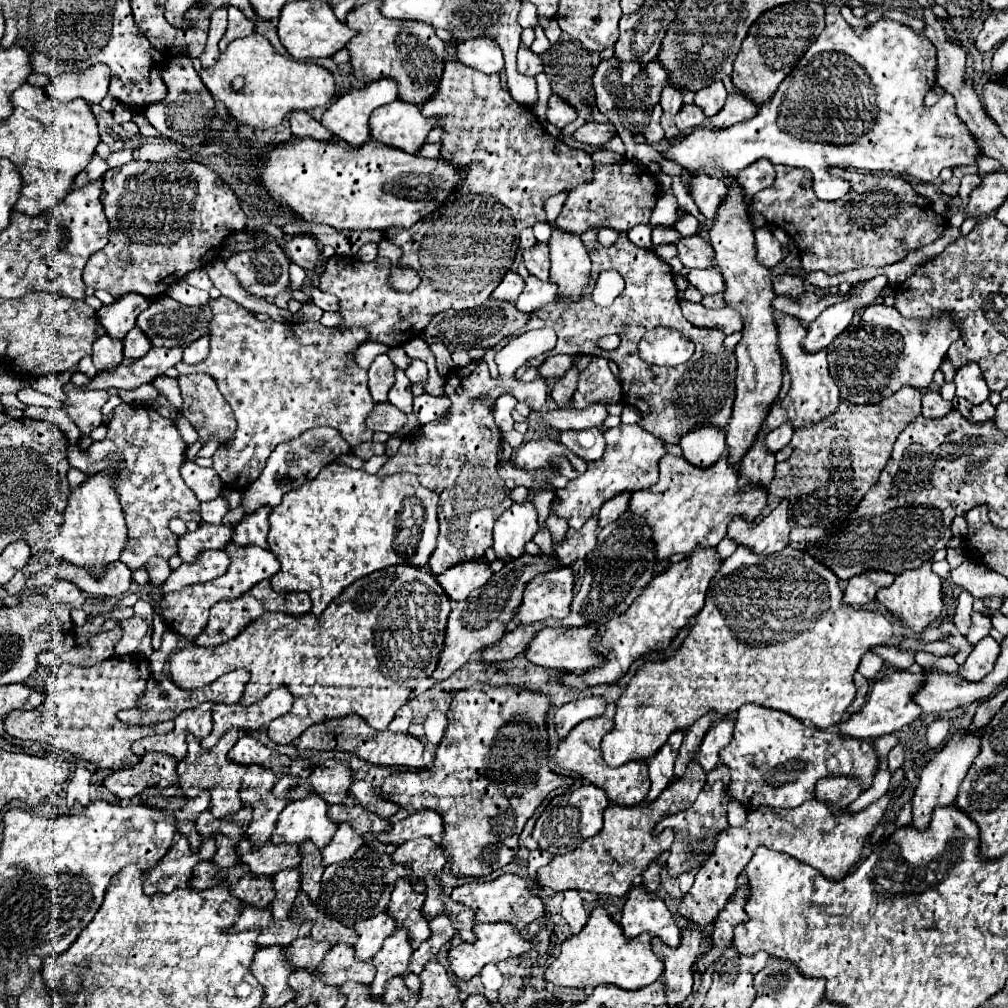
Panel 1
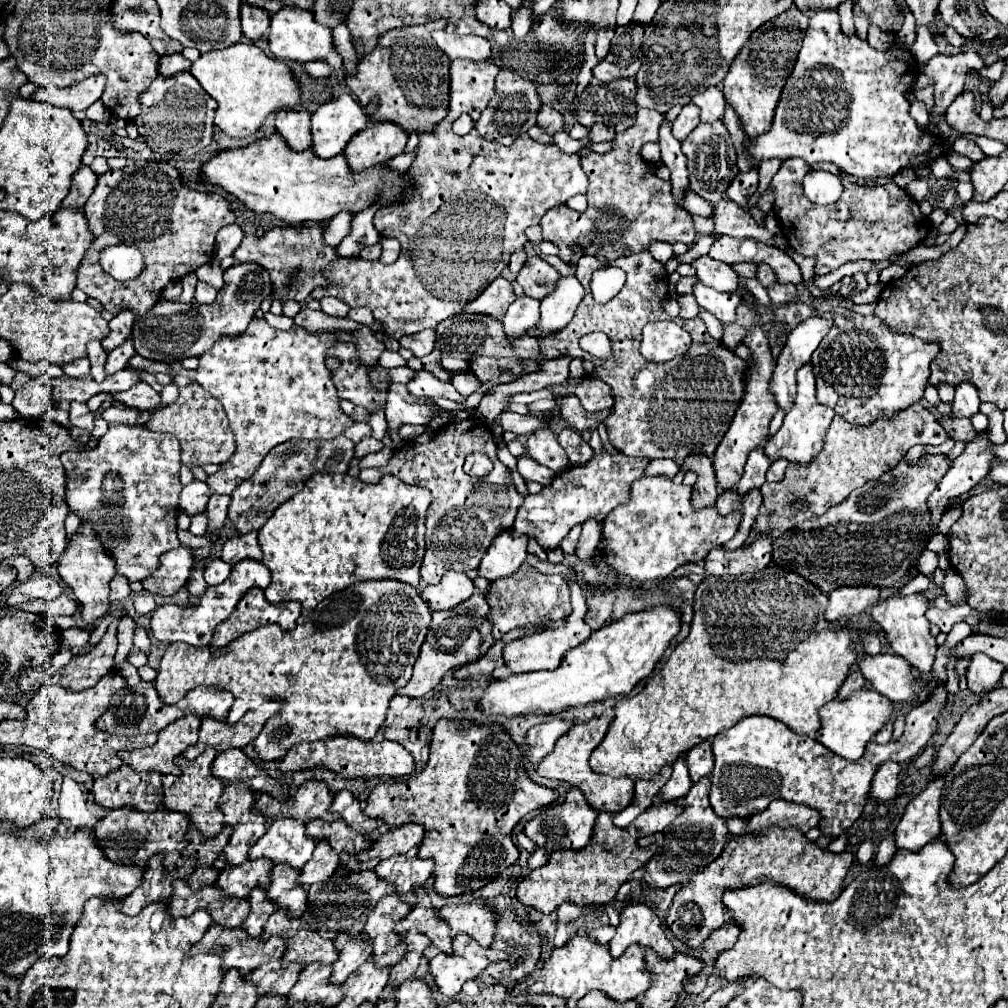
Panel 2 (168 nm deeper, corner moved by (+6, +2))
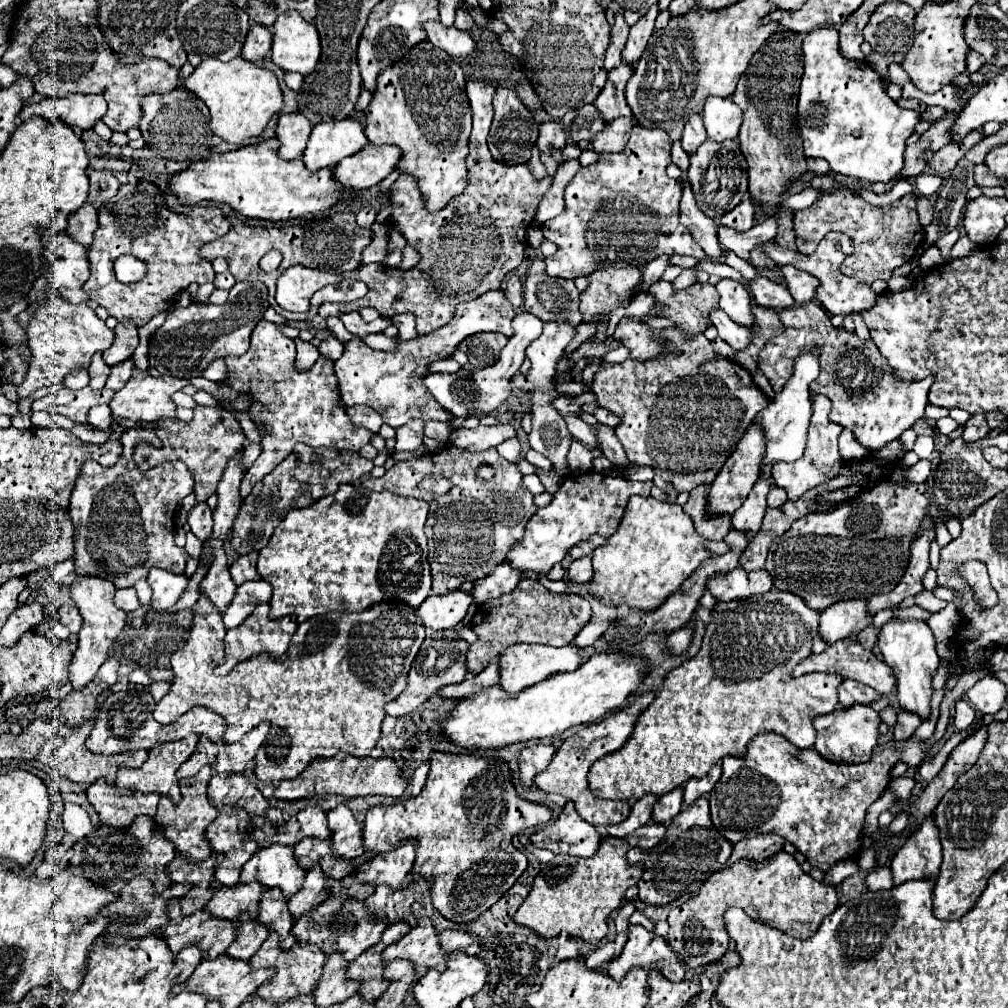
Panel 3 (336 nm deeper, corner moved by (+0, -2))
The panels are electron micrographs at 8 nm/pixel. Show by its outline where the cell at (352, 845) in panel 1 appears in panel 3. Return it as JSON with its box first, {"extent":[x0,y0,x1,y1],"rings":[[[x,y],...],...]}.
{"extent":[287,866,327,920],"rings":[[[315,866],[307,872],[307,880],[305,880],[303,888],[287,900],[287,906],[289,906],[293,920],[299,920],[301,916],[309,914],[315,906],[319,906],[325,898],[327,898],[325,874],[321,872],[319,866]]]}

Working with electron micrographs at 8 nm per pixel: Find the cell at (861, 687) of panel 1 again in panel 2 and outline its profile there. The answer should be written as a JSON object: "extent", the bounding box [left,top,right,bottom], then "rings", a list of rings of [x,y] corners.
{"extent":[839,670,865,700],"rings":[[[851,670],[849,672],[849,676],[847,676],[847,680],[845,680],[845,684],[841,686],[841,690],[839,690],[839,700],[847,700],[855,690],[861,690],[865,686],[865,678],[861,678],[861,672],[859,670]]]}

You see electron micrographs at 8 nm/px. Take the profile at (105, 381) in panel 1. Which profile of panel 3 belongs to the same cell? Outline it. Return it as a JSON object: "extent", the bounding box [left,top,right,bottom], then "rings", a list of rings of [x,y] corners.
{"extent":[31,386,115,424],"rings":[[[61,386],[57,392],[47,394],[41,400],[35,400],[31,410],[47,410],[51,414],[61,414],[75,422],[85,424],[89,408],[93,408],[97,404],[109,404],[113,394],[115,392],[107,390],[107,388],[91,390],[89,386],[85,386],[81,390],[69,390],[69,388]]]}

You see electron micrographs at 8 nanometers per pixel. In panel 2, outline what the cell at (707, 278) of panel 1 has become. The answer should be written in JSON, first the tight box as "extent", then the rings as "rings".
{"extent":[693,282,741,324],"rings":[[[701,282],[693,286],[693,296],[699,302],[699,306],[715,314],[721,324],[733,322],[735,308],[741,304],[741,296],[737,296],[737,292],[717,292],[715,288],[709,288]]]}

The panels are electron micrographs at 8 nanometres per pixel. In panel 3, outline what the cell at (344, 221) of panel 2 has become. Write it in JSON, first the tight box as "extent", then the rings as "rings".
{"extent":[357,206,377,226],"rings":[[[363,206],[357,212],[357,224],[359,226],[371,226],[375,222],[375,216],[377,216],[377,210],[373,206]]]}

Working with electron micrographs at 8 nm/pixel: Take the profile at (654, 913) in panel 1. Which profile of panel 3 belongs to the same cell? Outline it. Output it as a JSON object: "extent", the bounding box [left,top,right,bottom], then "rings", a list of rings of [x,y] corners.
{"extent":[607,926,685,982],"rings":[[[629,926],[627,930],[627,944],[623,946],[623,952],[613,958],[607,966],[607,974],[619,982],[623,976],[639,966],[643,970],[657,970],[671,982],[681,982],[685,976],[683,964],[679,956],[669,948],[669,944],[663,938],[657,938],[653,932],[645,930],[643,926]]]}

